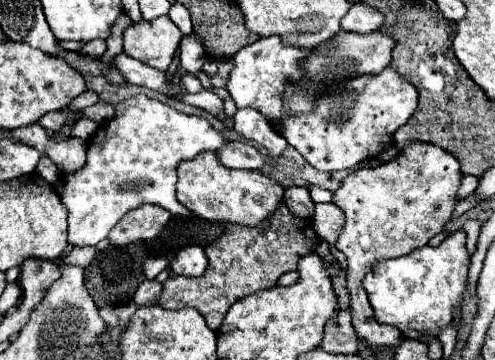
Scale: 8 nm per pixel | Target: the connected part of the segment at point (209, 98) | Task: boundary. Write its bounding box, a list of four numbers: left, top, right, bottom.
[183,91,223,117]

